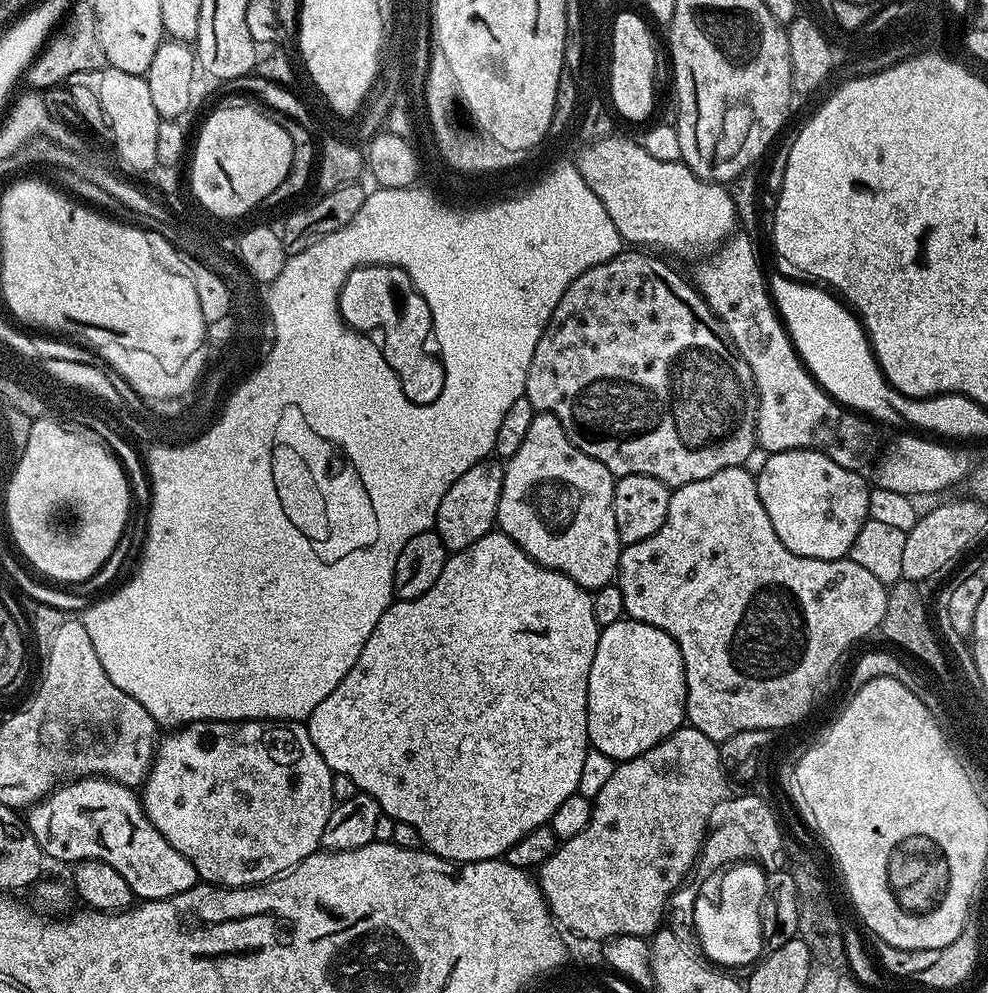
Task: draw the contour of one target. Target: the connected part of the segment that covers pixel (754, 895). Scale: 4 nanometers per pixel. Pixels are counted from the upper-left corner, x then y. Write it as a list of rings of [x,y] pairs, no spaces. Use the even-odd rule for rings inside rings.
[[[740,862],[726,868],[720,877],[717,873],[713,873],[705,875],[702,880],[697,885],[693,922],[695,939],[697,942],[699,940],[703,954],[709,959],[706,960],[722,968],[751,967],[761,959],[764,952],[764,929],[762,930],[760,910],[762,902],[765,903],[767,897],[767,873],[761,874],[760,880],[756,880],[756,876],[748,876],[748,862]]]

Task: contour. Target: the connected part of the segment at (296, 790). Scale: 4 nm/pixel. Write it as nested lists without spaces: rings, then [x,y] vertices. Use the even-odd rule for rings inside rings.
[[[203,720],[197,724],[186,724],[183,728],[177,728],[167,733],[168,737],[159,741],[156,749],[156,758],[152,762],[152,768],[142,785],[142,803],[144,812],[150,818],[150,822],[194,866],[197,877],[201,881],[226,888],[247,888],[255,884],[264,884],[276,876],[284,875],[290,869],[296,867],[308,856],[319,851],[323,827],[330,818],[336,801],[333,798],[332,768],[322,758],[318,748],[314,746],[310,738],[307,725],[301,721],[219,721]]]

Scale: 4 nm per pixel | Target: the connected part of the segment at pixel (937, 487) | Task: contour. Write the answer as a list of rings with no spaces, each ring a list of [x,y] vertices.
[[[920,434],[908,435],[912,436],[900,436],[888,449],[885,447],[871,465],[870,473],[872,472],[873,480],[871,483],[873,485],[876,483],[884,494],[893,491],[911,498],[928,496],[931,492],[940,492],[943,488],[958,483],[960,479],[961,483],[969,475],[970,463],[968,464],[967,458],[962,453],[947,448],[952,446],[932,438],[925,438]]]

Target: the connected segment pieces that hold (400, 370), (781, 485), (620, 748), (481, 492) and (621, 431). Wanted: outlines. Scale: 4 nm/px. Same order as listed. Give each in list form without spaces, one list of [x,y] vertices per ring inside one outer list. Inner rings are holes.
[[[376,264],[376,270],[356,270],[342,296],[342,313],[352,314],[355,308],[376,312],[376,345],[386,348],[384,358],[390,364],[390,370],[402,378],[406,388],[404,392],[410,396],[410,400],[426,404],[438,396],[442,386],[442,372],[434,360],[422,356],[420,340],[428,332],[428,310],[418,296],[408,296],[408,280],[408,272],[388,270],[388,264]],[[398,316],[404,318],[398,322]]]
[[[815,448],[773,452],[763,458],[764,465],[755,473],[756,489],[782,546],[806,558],[845,559],[864,521],[869,519],[869,485],[866,480],[864,485],[863,475],[838,466]]]
[[[622,618],[600,629],[598,650],[588,679],[588,742],[591,747],[615,762],[638,758],[638,754],[646,754],[646,750],[685,727],[685,710],[686,676],[682,654],[670,634],[631,618]]]
[[[485,458],[470,466],[470,470],[466,470],[466,474],[455,480],[450,490],[446,490],[446,494],[442,494],[434,531],[442,538],[449,553],[460,552],[466,546],[478,542],[478,538],[493,531],[498,514],[498,498],[502,494],[503,477],[504,464],[492,458]]]
[[[623,250],[609,261],[602,262],[592,269],[586,270],[580,277],[574,278],[569,288],[562,294],[544,333],[538,338],[534,350],[533,361],[526,378],[524,396],[532,403],[536,412],[549,412],[562,422],[562,430],[566,430],[566,438],[582,454],[590,454],[602,466],[612,472],[613,477],[630,474],[646,474],[650,478],[658,478],[667,484],[669,489],[680,488],[686,482],[698,482],[698,478],[710,478],[710,474],[718,474],[718,470],[738,468],[747,465],[752,451],[757,451],[756,442],[756,383],[754,374],[750,374],[750,366],[746,358],[734,346],[726,326],[716,317],[714,310],[701,298],[691,283],[688,284],[667,264],[667,259],[644,250]]]

